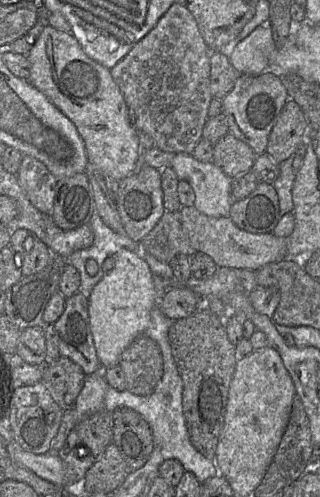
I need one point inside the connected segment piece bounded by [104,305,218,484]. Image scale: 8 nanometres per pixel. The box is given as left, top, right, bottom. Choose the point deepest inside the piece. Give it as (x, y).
(162, 410)

